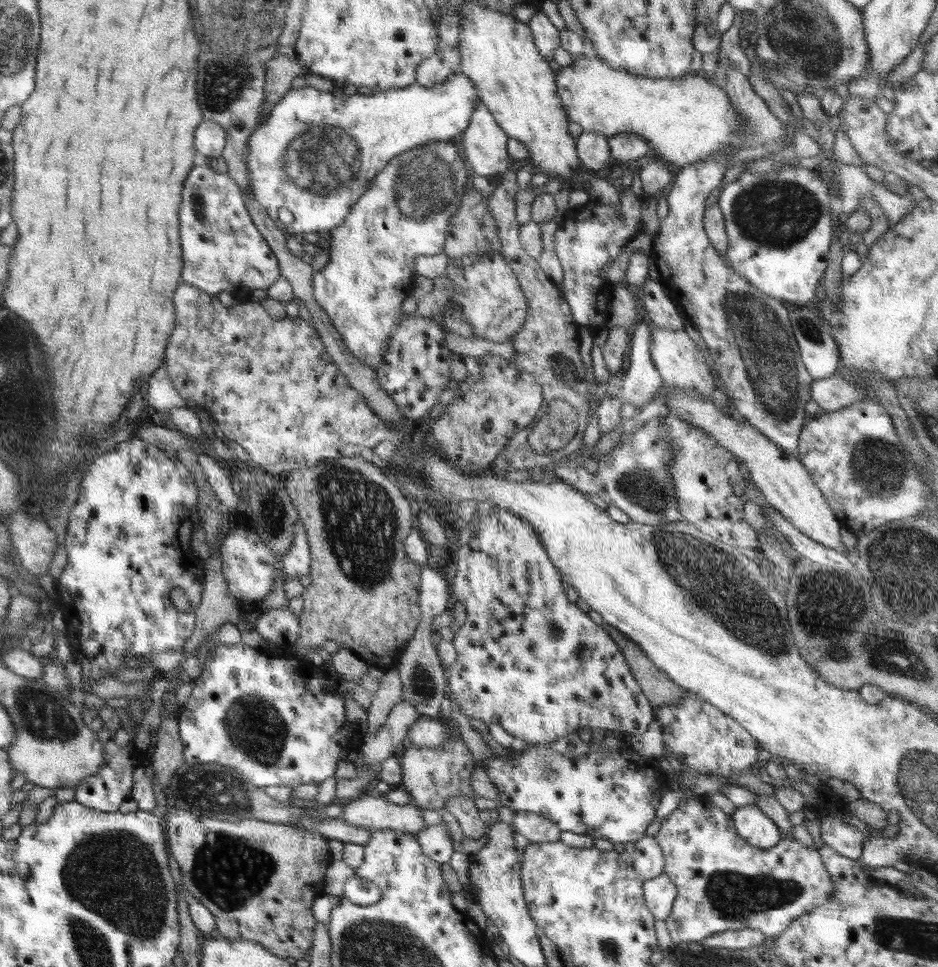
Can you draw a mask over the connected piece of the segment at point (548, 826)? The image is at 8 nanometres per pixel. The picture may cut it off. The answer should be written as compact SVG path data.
M516 812L514 827L530 843L554 843L559 841L561 831L557 824L533 813Z

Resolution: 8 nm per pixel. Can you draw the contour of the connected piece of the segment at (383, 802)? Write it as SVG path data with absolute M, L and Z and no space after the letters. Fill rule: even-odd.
M363 795L341 806L344 808L344 814L342 814L344 822L371 830L390 829L404 832L416 839L422 828L427 826L422 809L415 804L400 806L389 802L384 797L373 798Z

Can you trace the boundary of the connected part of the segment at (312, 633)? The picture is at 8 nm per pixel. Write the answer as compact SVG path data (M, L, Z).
M366 455L320 460L312 468L296 468L296 470L292 470L290 473L284 475L283 481L291 503L294 505L296 511L298 511L298 518L304 523L311 554L310 586L305 588L305 591L301 595L303 598L303 611L298 616L300 634L293 645L296 656L306 656L309 650L314 651L315 647L322 648L322 644L326 640L334 640L343 649L353 651L367 666L373 666L384 672L390 668L394 668L398 662L398 657L409 644L411 638L414 637L414 633L416 633L416 629L422 620L418 604L418 594L420 594L418 588L420 588L422 566L414 563L406 555L406 551L404 551L404 540L412 532L412 522L417 506L398 487L393 478L385 475L380 468L372 464Z

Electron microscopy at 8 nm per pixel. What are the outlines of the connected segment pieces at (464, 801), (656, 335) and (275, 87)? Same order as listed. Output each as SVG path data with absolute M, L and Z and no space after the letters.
M457 796L449 798L443 810L454 815L460 825L464 837L479 840L486 835L486 823L480 819L480 811L476 808L474 798Z
M662 328L650 329L649 354L651 362L655 365L656 371L660 374L666 384L673 384L675 387L692 388L698 391L699 398L712 398L716 389L716 381L709 373L709 366L705 362L702 350L694 340L688 337L687 332L682 330L663 330Z
M274 58L266 66L266 81L263 86L264 103L260 107L258 125L266 122L272 108L293 90L292 80L296 76L302 77L307 73L306 68L300 62L289 58Z

